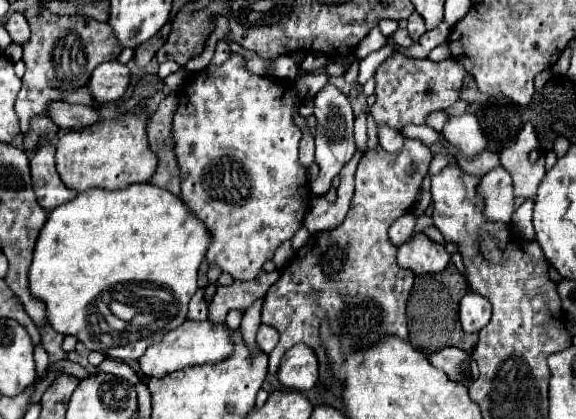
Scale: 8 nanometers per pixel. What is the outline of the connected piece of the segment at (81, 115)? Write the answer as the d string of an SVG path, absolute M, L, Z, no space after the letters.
M63 101L49 103L47 107L49 119L61 129L75 129L83 125L93 125L99 119L99 113L89 105L71 105Z

